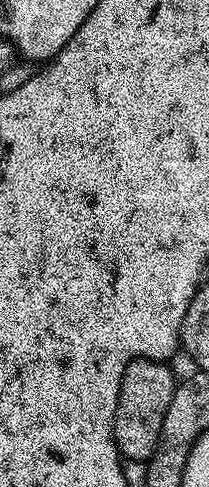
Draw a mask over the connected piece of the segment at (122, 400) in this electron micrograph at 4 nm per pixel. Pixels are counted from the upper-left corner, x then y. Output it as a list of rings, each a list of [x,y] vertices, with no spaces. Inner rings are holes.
[[[147,359],[131,361],[126,367],[114,415],[114,439],[121,458],[146,463],[154,455],[158,439],[162,435],[162,419],[166,419],[170,399],[178,384],[178,377],[175,377],[168,367],[163,361]]]

